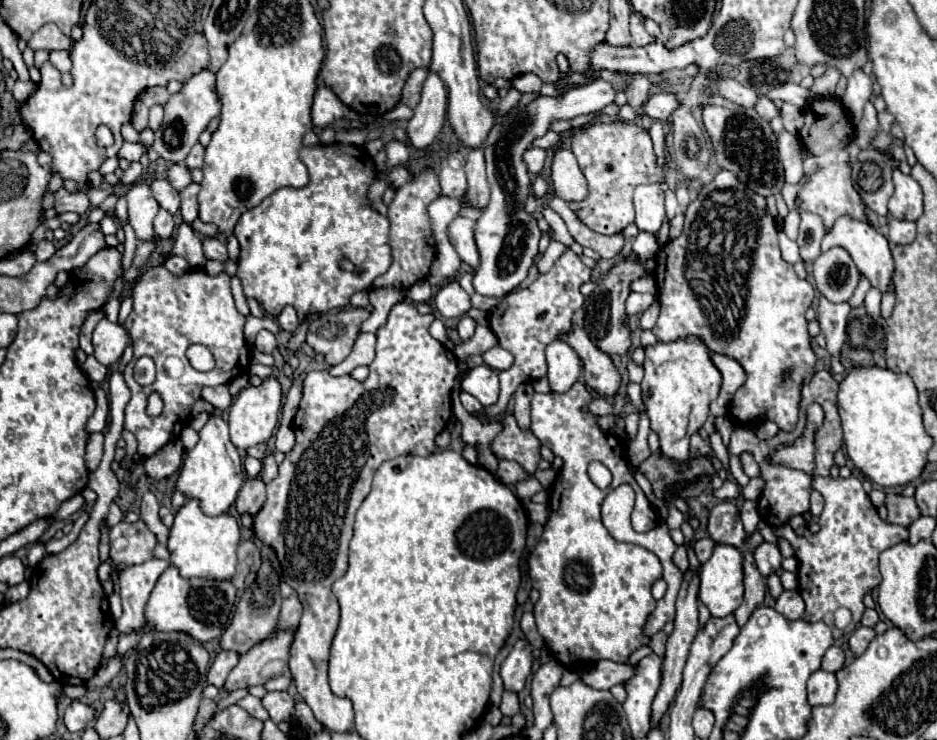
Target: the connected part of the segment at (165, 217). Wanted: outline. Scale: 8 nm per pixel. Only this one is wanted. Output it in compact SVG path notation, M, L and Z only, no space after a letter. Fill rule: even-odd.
M159 210L159 214L155 216L153 226L155 226L155 238L157 240L167 240L173 234L175 222L173 222L173 216L167 210Z

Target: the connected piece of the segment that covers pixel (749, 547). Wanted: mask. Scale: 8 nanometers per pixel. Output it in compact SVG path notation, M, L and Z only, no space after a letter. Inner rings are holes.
M755 532L751 536L751 540L745 544L745 550L743 550L743 568L745 568L745 596L743 596L743 604L735 610L735 620L739 626L743 626L749 618L749 614L763 602L763 596L765 596L765 584L767 580L761 576L761 572L757 570L755 566L755 560L753 560L753 548L757 544L761 544L763 538L759 536L759 532Z

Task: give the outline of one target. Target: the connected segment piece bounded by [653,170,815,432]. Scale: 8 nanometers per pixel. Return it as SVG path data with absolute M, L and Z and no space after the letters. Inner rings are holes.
M721 170L711 184L699 190L697 200L687 206L683 234L659 250L655 282L661 312L653 334L659 342L673 342L693 334L703 340L711 352L735 358L743 366L747 382L735 392L729 414L741 424L765 414L765 418L773 420L781 430L791 432L797 424L799 388L815 372L815 354L809 344L805 320L805 310L815 298L815 288L807 280L797 278L793 266L781 258L777 222L765 210L765 198L749 192L733 172ZM785 370L793 372L795 388L783 388Z

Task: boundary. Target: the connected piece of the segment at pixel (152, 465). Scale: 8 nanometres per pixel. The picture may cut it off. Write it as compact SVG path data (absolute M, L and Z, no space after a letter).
M169 442L165 444L165 448L161 448L161 452L157 452L157 456L145 458L143 466L147 476L151 478L167 478L171 474L175 474L179 470L179 450L183 450L181 442Z

